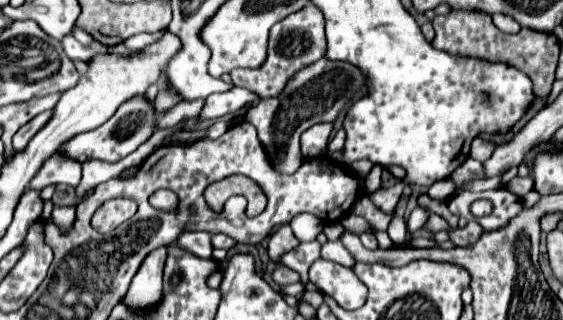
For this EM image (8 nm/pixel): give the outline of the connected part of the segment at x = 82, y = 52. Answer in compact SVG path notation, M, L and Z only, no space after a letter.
M72 34L64 36L62 48L64 48L64 52L66 52L72 60L82 60L82 62L88 62L94 54L104 54L104 52L106 52L106 48L104 48L102 44L98 44L98 42L92 42L90 48L84 48Z

